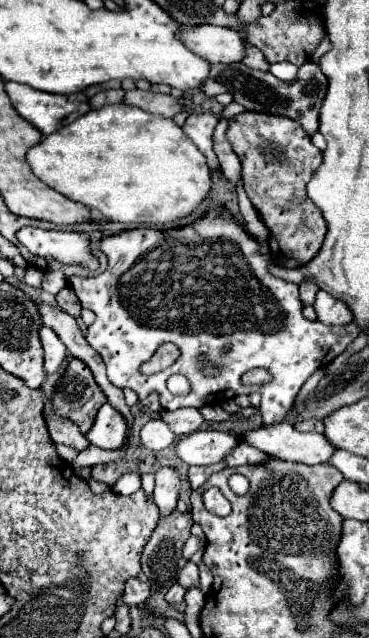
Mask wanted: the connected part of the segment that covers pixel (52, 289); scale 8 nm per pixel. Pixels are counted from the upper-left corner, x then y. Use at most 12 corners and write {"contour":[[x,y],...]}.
{"contour":[[62,270],[44,273],[41,288],[56,295],[66,285]]}

